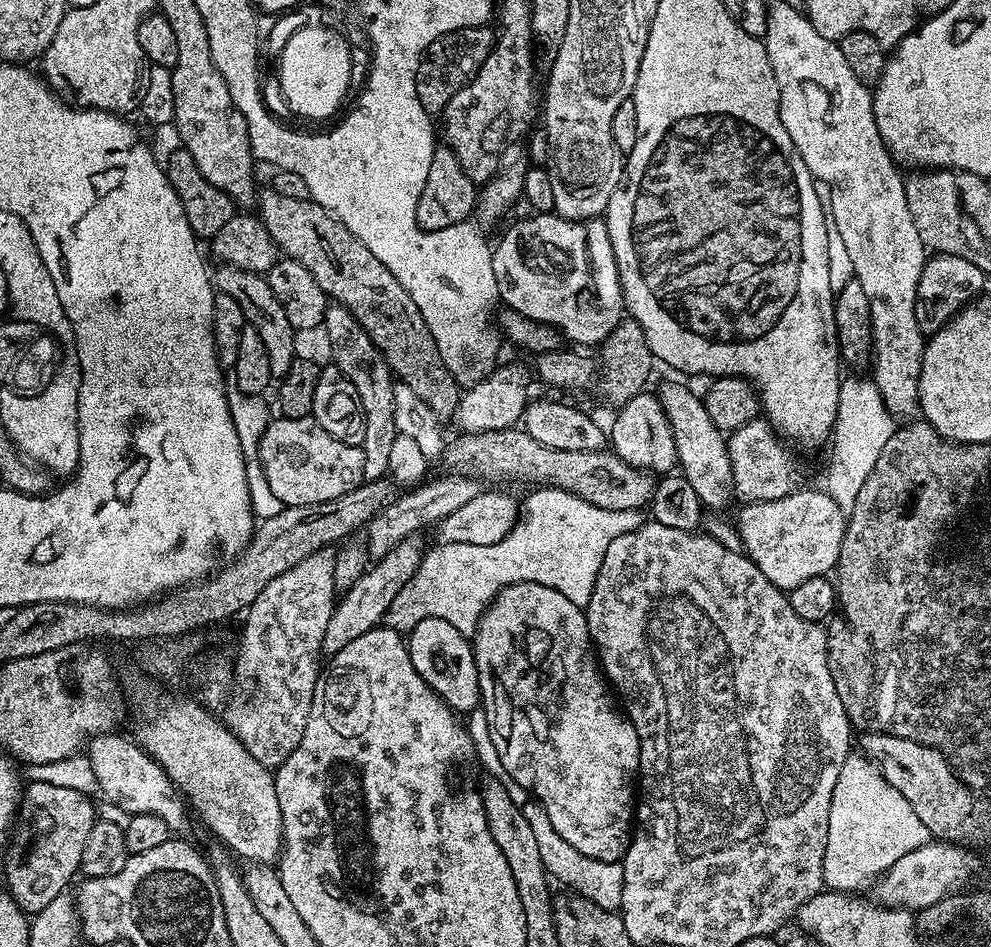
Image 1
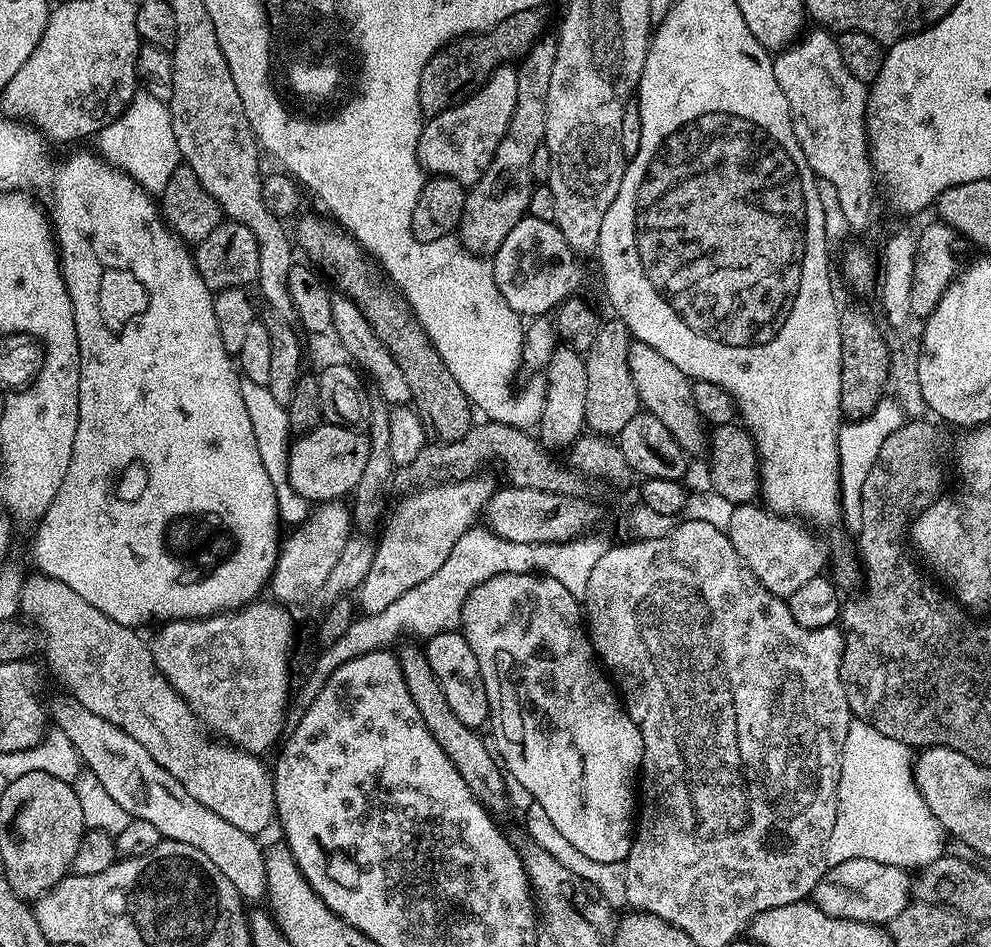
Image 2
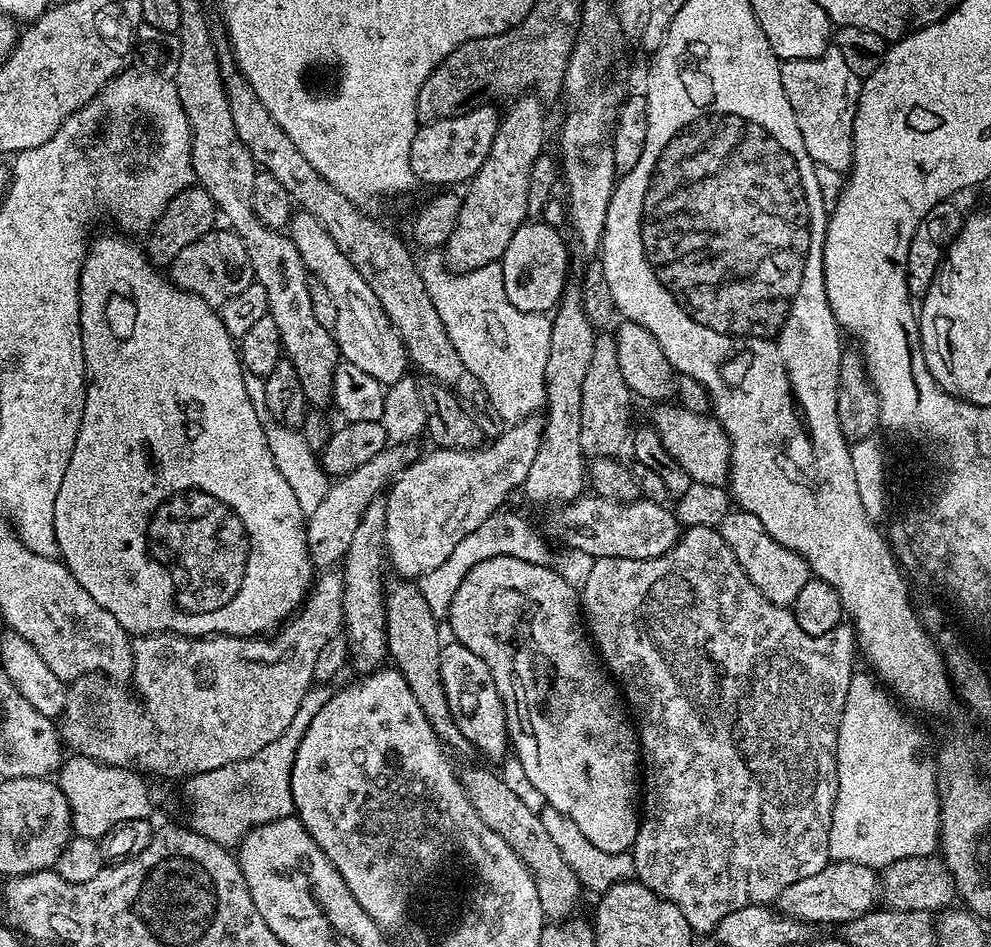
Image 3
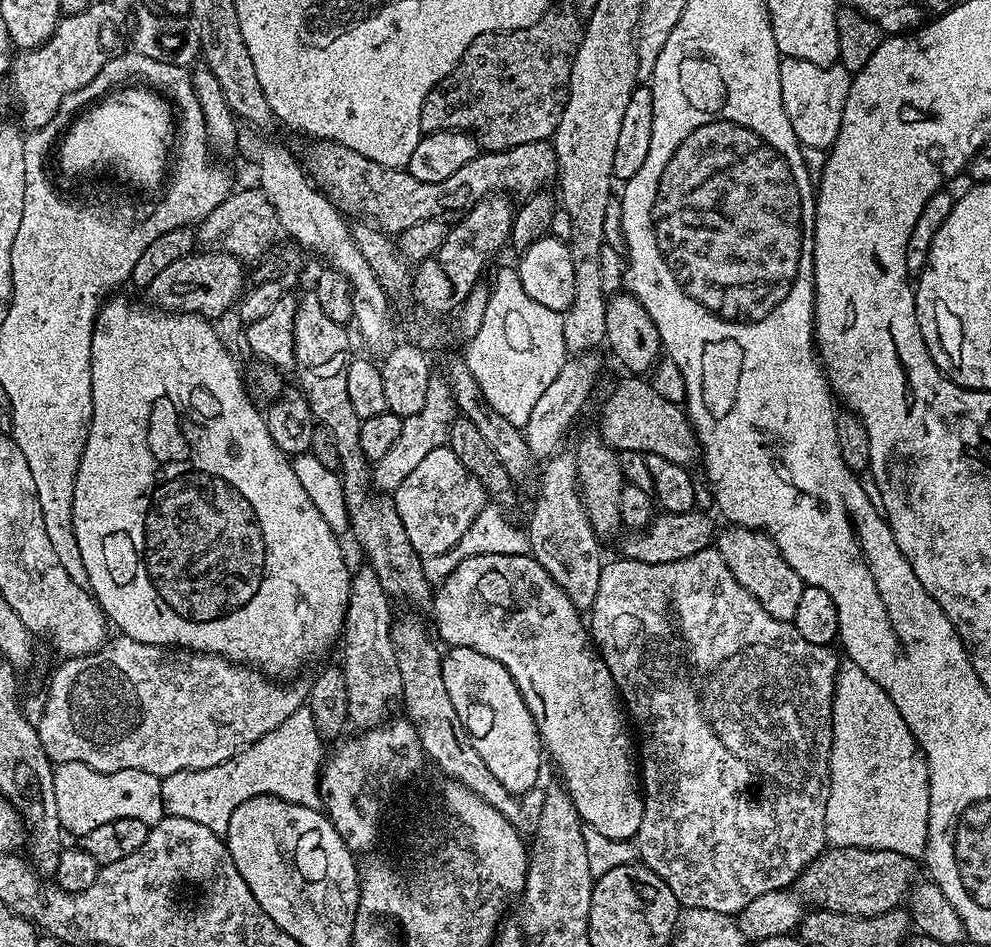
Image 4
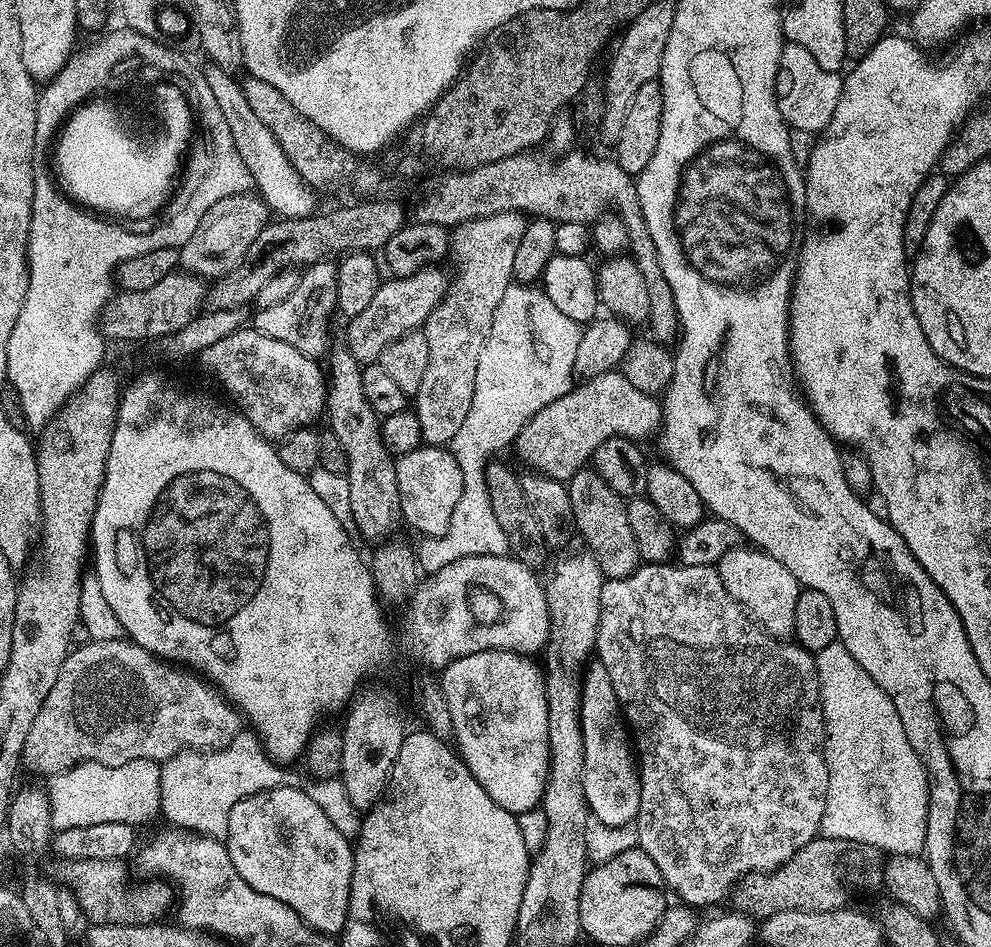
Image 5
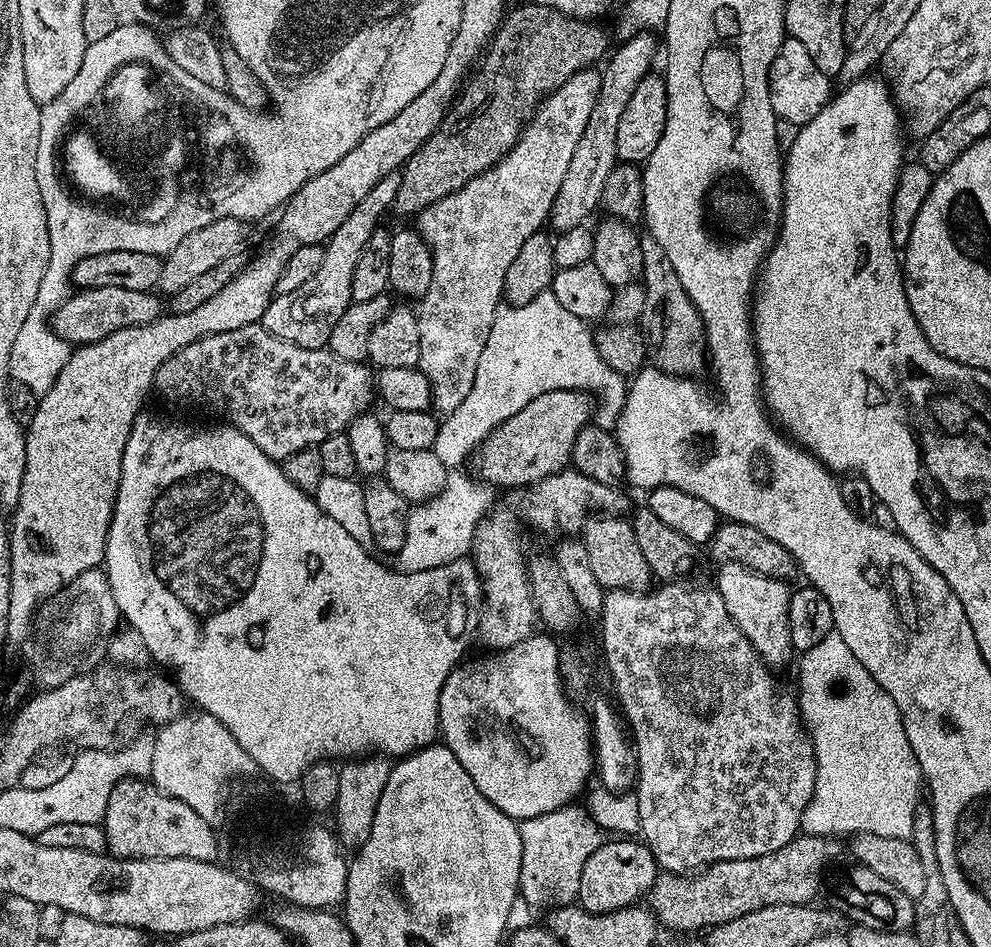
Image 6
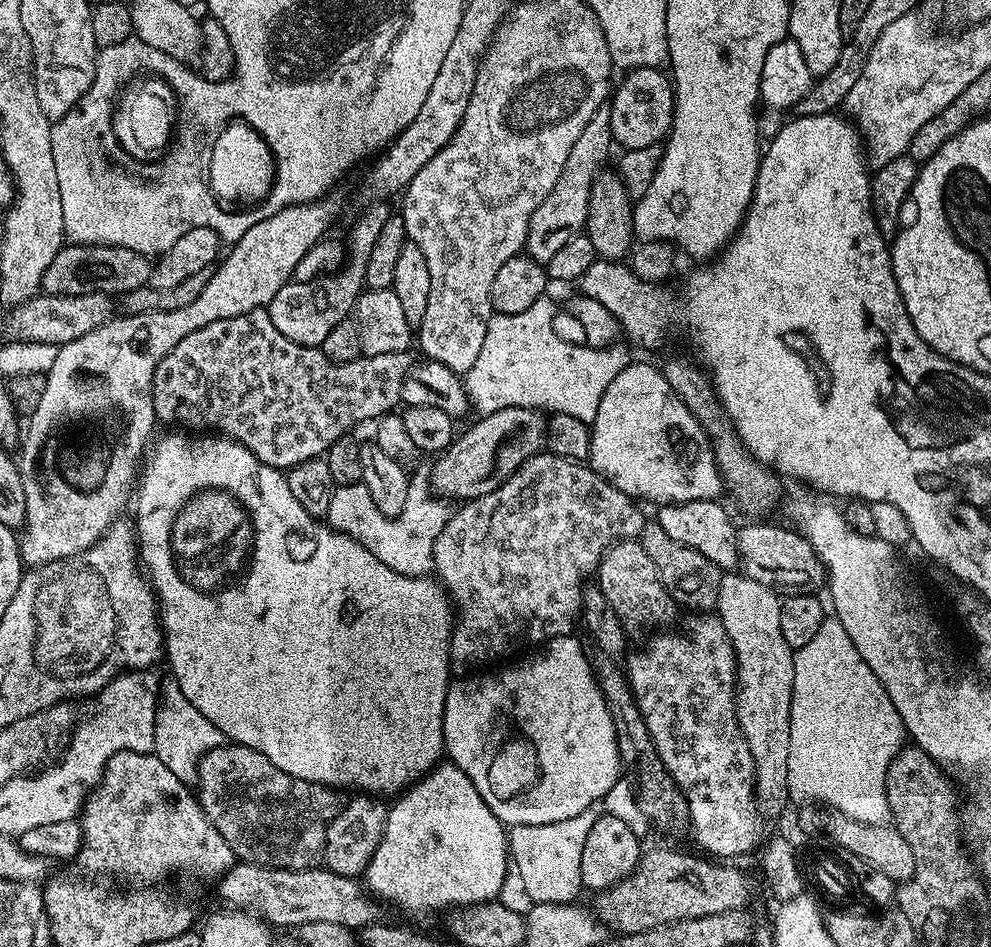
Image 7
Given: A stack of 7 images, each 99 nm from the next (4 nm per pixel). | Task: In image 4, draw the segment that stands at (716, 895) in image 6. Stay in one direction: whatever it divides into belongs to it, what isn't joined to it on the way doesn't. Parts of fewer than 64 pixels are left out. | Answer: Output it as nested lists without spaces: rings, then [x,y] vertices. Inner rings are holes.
[[[829,847],[802,870],[794,888],[809,905],[826,912],[881,916],[897,911],[905,903],[918,880],[916,864],[913,857],[898,854],[898,850]]]

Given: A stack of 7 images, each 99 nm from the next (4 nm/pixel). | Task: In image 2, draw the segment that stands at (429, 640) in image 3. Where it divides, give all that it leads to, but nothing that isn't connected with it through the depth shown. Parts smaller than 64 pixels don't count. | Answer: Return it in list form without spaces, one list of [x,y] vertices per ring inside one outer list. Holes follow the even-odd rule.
[[[408,642],[405,643],[408,644],[405,646],[404,649],[401,650],[401,652],[398,652],[398,659],[400,662],[400,669],[402,670],[402,678],[406,678],[406,690],[410,690],[410,698],[414,698],[414,706],[418,706],[418,714],[422,714],[422,722],[426,722],[426,730],[430,730],[430,734],[434,734],[434,742],[438,742],[438,746],[442,746],[443,752],[446,754],[446,758],[450,758],[450,762],[454,762],[454,770],[458,770],[458,774],[462,774],[462,782],[466,782],[466,786],[470,786],[470,794],[474,794],[474,798],[484,809],[486,809],[487,812],[492,813],[493,817],[500,818],[500,815],[503,814],[504,811],[509,811],[510,805],[508,802],[508,791],[506,790],[506,782],[502,778],[502,765],[497,759],[497,757],[494,755],[493,749],[490,747],[488,749],[488,744],[486,741],[483,740],[482,737],[479,735],[481,734],[477,729],[471,728],[470,726],[466,726],[466,722],[462,722],[458,719],[457,716],[454,715],[454,710],[450,707],[450,702],[446,702],[446,694],[442,694],[442,686],[438,682],[438,678],[434,674],[434,670],[430,666],[430,662],[426,657],[424,656],[424,649],[423,647],[417,646],[415,648],[415,643]]]

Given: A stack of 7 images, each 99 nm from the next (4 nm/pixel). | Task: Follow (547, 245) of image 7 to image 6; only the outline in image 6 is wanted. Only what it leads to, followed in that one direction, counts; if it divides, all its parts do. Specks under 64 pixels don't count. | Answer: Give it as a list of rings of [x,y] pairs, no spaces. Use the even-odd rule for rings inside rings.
[[[640,30],[629,36],[632,37],[616,53],[613,51],[603,65],[598,98],[590,114],[590,122],[586,122],[586,130],[582,130],[582,138],[578,138],[574,158],[570,158],[570,166],[566,169],[566,178],[562,178],[562,186],[558,186],[558,194],[554,198],[550,217],[550,224],[556,227],[557,233],[585,223],[589,219],[587,216],[595,208],[597,210],[606,178],[618,163],[616,158],[618,121],[622,119],[622,113],[630,103],[630,97],[634,95],[638,82],[642,82],[642,78],[646,78],[653,71],[652,59],[656,56],[656,44],[658,48],[657,37],[655,40],[652,37],[655,35],[648,30]]]

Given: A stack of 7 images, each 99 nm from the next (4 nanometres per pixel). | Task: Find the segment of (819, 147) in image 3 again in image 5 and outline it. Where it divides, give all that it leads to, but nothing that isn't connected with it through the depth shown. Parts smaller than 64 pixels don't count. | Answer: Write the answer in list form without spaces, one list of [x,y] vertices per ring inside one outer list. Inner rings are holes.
[[[785,43],[776,75],[776,105],[789,129],[800,132],[819,134],[834,118],[834,109],[838,106],[838,98],[842,98],[844,76],[840,72],[822,70],[814,57],[802,46]]]

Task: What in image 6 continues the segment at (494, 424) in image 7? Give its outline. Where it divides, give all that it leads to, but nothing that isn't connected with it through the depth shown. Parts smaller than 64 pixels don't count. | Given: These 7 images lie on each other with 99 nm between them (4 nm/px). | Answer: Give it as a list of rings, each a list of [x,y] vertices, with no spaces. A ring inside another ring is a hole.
[[[550,390],[546,394],[538,394],[538,398],[526,402],[526,406],[522,406],[522,410],[518,410],[518,414],[503,420],[482,441],[474,453],[477,472],[475,475],[489,486],[497,484],[500,488],[508,488],[507,490],[519,490],[527,488],[529,484],[538,482],[550,474],[562,472],[569,467],[572,459],[574,438],[578,438],[578,434],[590,423],[593,416],[593,397],[583,390],[578,392],[574,390]]]

